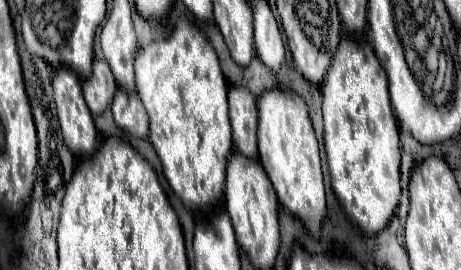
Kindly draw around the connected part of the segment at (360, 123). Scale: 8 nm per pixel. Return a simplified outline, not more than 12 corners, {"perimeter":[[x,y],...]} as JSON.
{"perimeter":[[373,47],[321,85],[333,193],[363,233],[401,199],[399,125]]}

